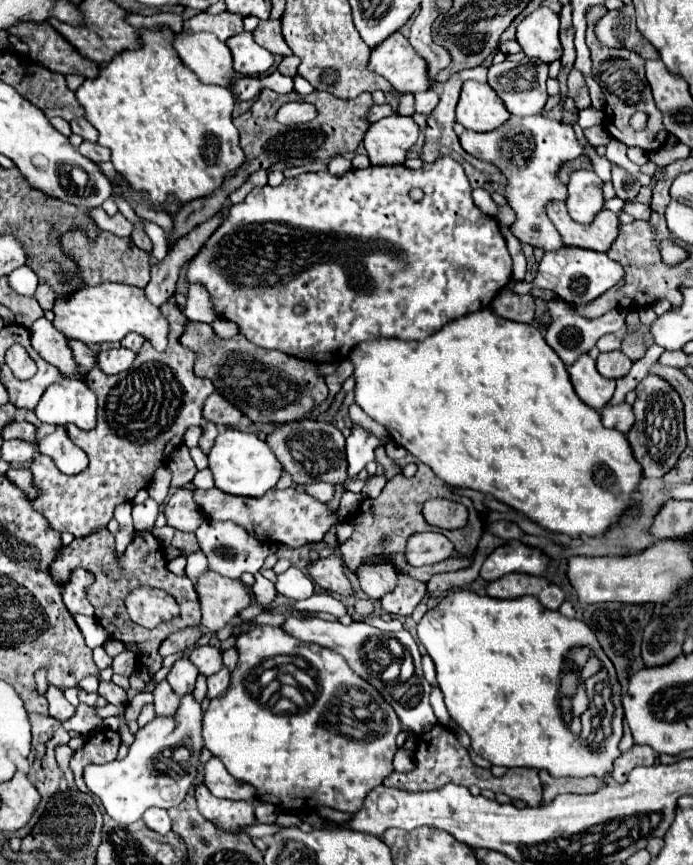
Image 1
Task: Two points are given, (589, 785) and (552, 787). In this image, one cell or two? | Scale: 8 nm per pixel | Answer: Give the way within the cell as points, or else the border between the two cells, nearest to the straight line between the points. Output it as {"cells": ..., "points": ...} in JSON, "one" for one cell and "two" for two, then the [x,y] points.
{"cells":"one","points":[[570,786]]}

